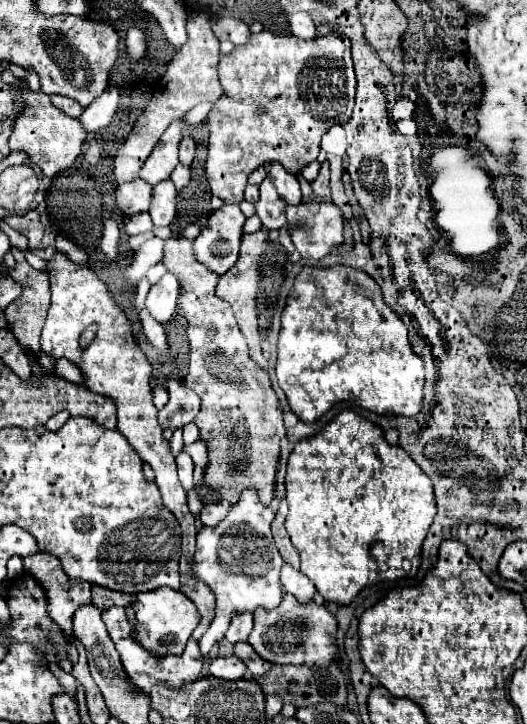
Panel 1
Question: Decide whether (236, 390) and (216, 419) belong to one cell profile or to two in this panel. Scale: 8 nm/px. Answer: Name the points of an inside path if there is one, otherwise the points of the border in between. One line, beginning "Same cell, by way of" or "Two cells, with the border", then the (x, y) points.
Same cell, by way of (217, 406)

